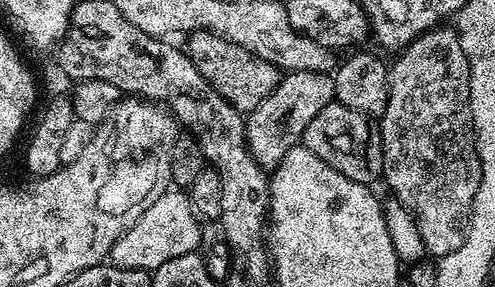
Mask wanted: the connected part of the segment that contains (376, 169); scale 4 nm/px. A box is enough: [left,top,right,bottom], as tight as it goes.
[301,102,384,186]

